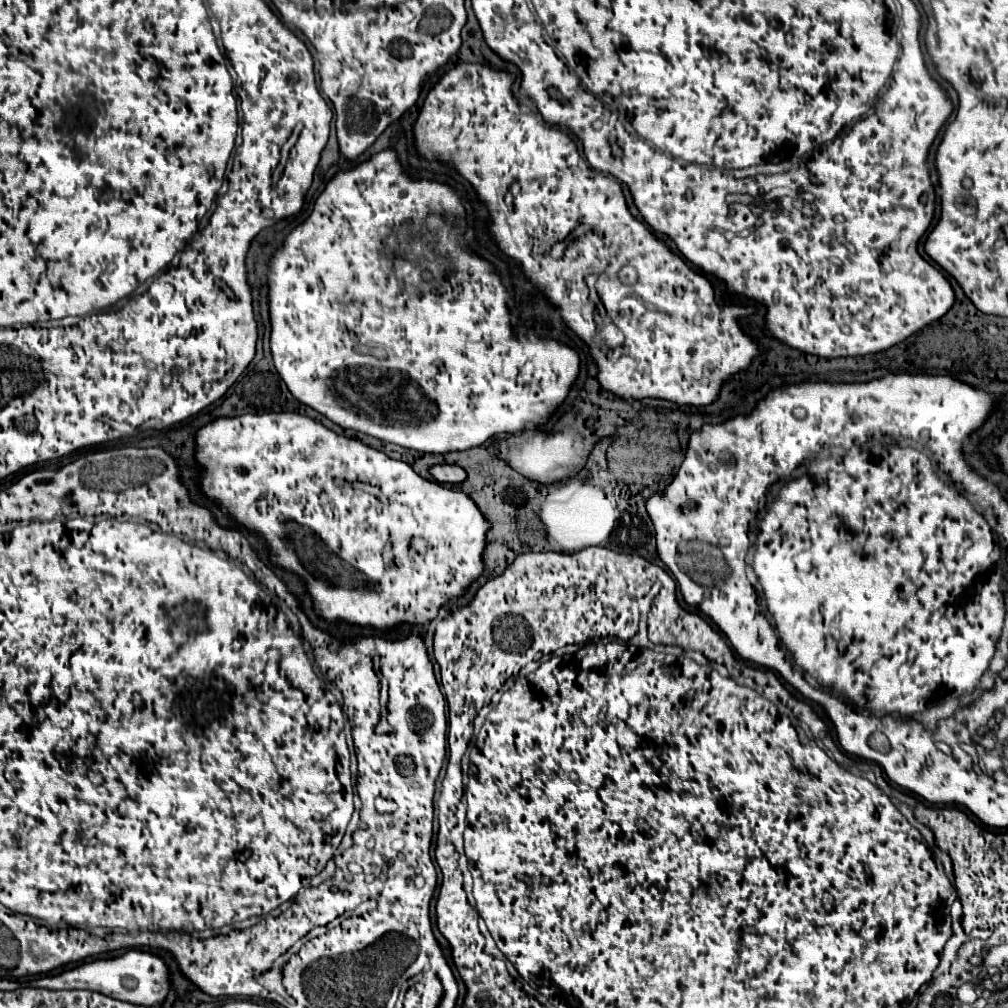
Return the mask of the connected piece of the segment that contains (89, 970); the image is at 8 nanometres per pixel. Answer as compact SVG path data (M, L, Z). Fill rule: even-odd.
M129 950L123 956L113 960L95 960L95 962L81 964L73 970L65 970L61 976L46 975L43 978L33 978L31 982L25 982L25 986L47 990L93 990L123 1002L157 1006L165 1000L169 992L169 972L163 958L151 952Z

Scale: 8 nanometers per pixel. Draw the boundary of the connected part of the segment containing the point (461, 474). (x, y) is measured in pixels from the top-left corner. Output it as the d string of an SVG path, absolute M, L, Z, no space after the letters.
M435 464L429 468L429 474L439 484L459 484L467 478L465 470L455 466L455 464Z

